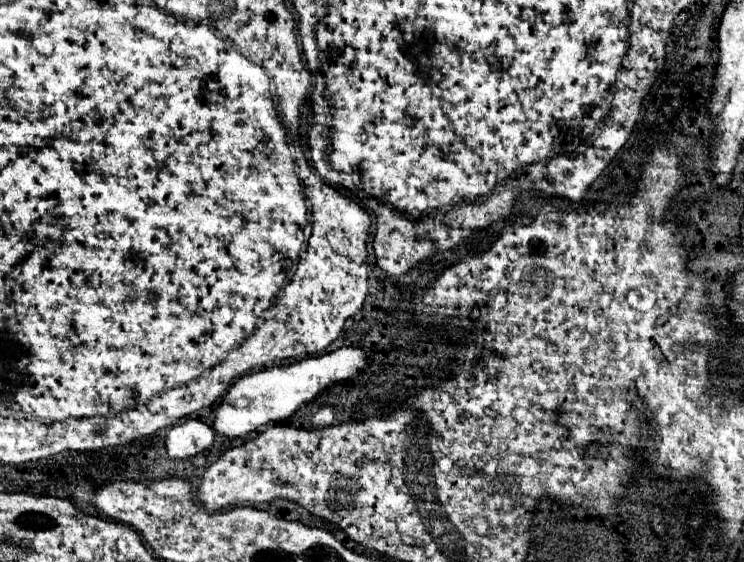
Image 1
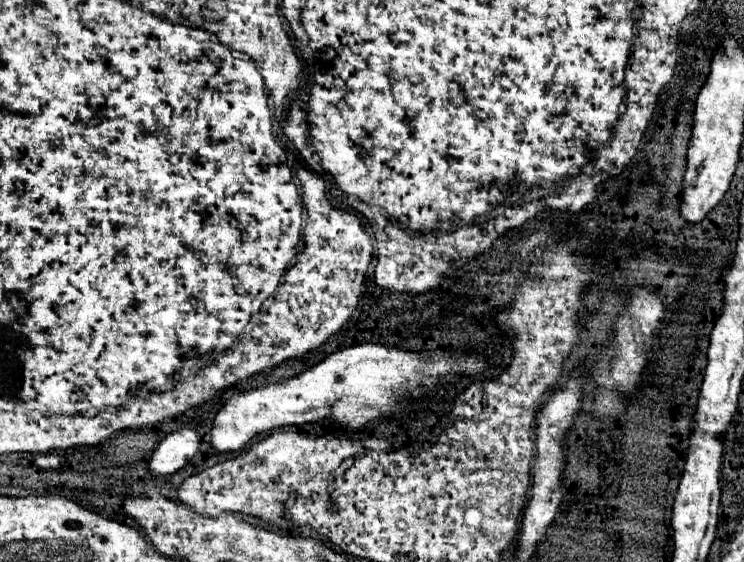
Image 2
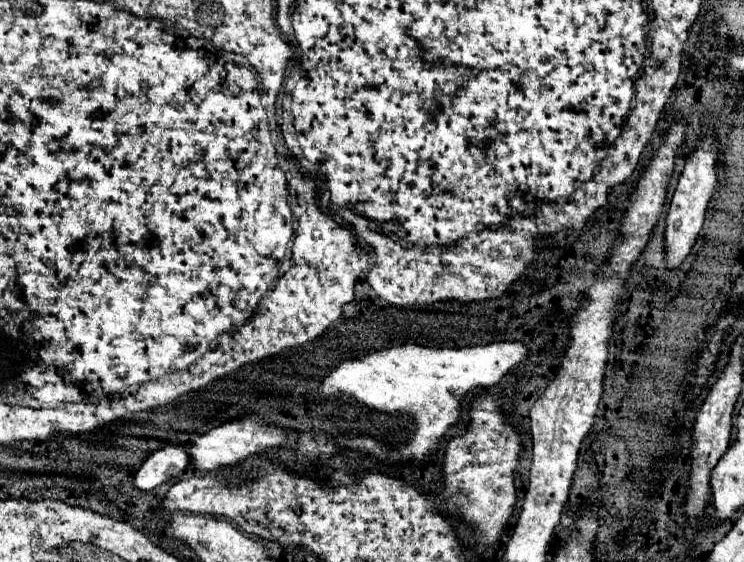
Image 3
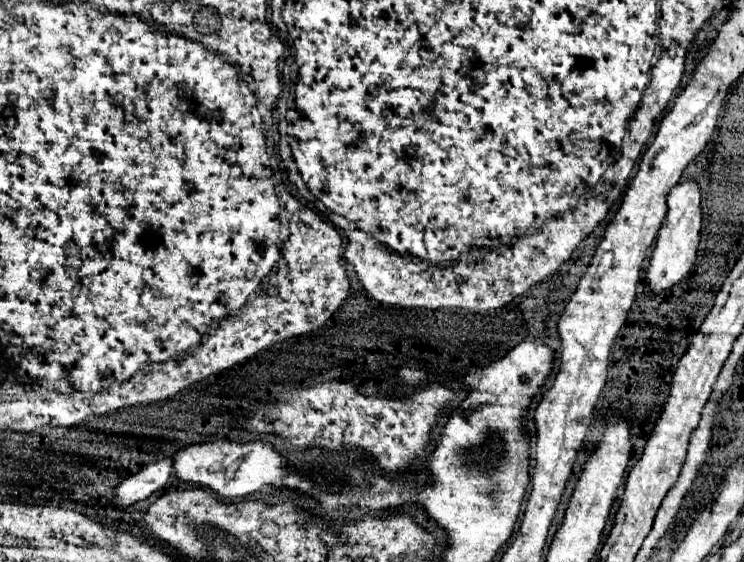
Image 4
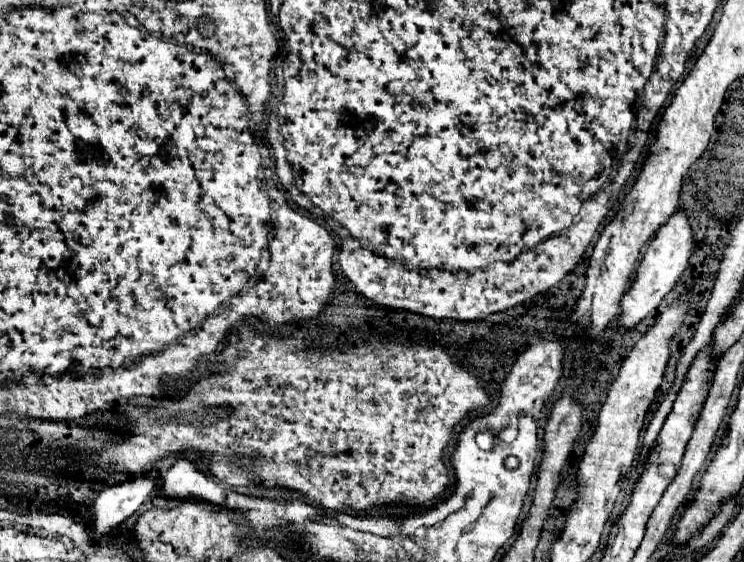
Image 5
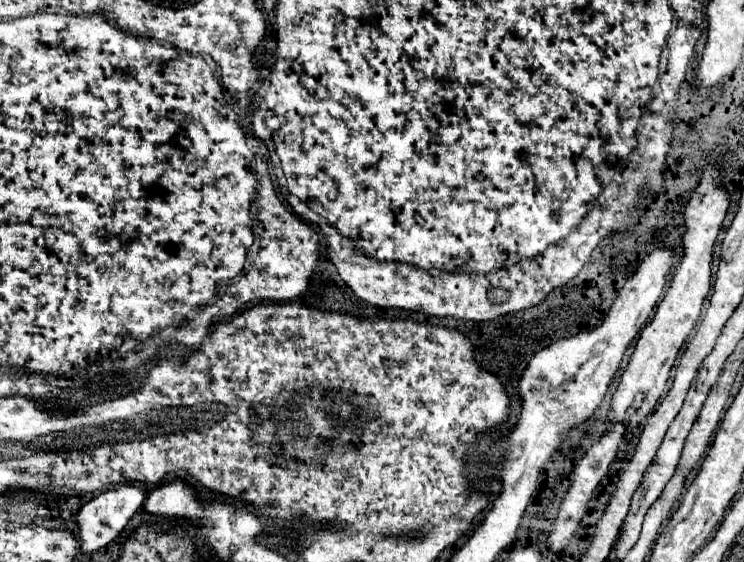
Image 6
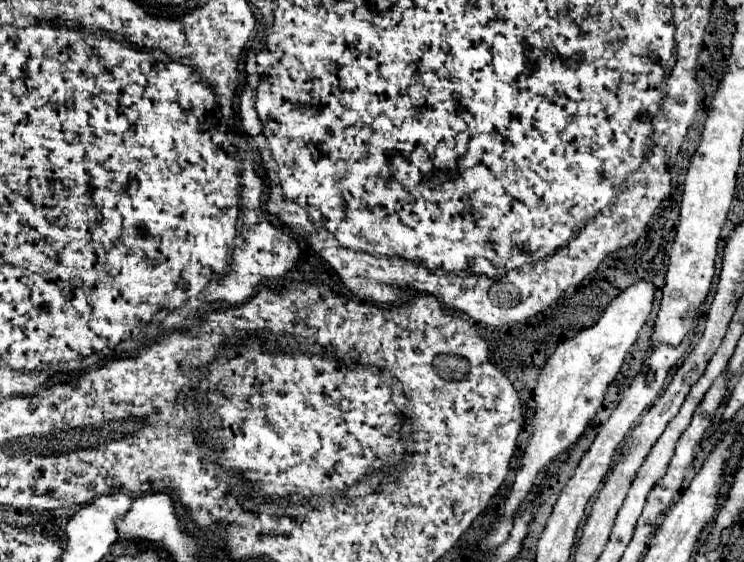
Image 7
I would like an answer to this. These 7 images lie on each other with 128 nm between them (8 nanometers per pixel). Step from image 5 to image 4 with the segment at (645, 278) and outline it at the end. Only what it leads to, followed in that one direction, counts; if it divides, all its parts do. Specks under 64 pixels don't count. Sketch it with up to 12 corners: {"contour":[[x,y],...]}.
{"contour":[[676,184],[646,278],[654,294],[694,266],[702,196]]}

